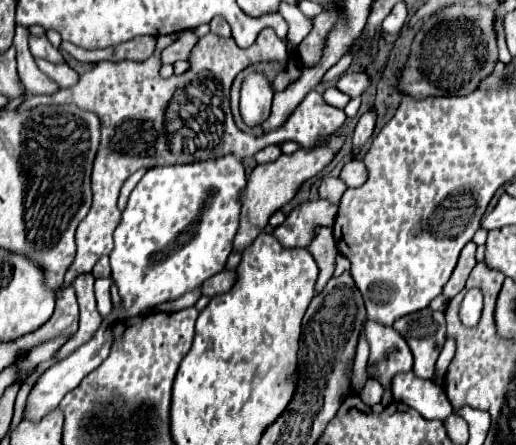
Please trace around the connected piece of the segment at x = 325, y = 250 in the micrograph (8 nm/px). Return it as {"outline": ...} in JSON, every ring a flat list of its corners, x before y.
{"outline":[[316,226,314,228,314,236,308,244,308,252,314,256,320,274,318,274,318,282,316,282,316,294,322,292,322,288,326,286,326,282,332,278,334,268,336,268,336,256,338,256,338,248,332,236,332,228,326,226]]}

